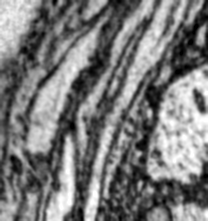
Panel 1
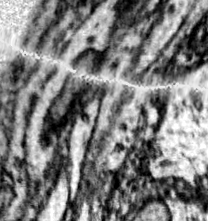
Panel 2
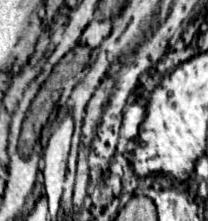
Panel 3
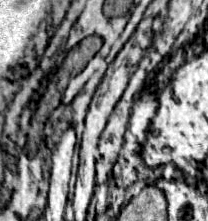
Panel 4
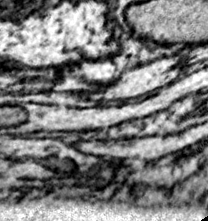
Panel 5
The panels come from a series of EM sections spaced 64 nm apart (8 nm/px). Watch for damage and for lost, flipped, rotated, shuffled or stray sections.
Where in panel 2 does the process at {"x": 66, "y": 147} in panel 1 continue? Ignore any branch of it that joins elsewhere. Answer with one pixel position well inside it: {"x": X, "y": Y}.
{"x": 51, "y": 215}

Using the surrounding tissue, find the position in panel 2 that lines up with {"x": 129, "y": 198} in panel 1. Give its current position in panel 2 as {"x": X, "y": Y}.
{"x": 126, "y": 200}

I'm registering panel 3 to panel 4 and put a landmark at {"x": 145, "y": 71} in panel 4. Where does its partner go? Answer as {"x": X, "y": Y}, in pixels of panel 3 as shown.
{"x": 137, "y": 72}

